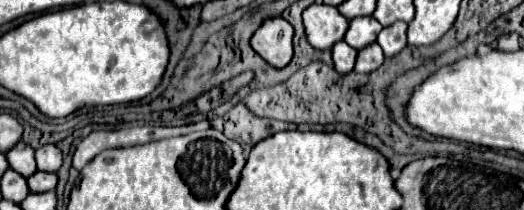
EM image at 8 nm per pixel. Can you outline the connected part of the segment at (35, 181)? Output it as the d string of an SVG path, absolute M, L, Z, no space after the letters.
M36 171L34 175L28 177L28 187L30 193L44 193L52 191L58 185L58 175L56 173L46 173L46 171Z

